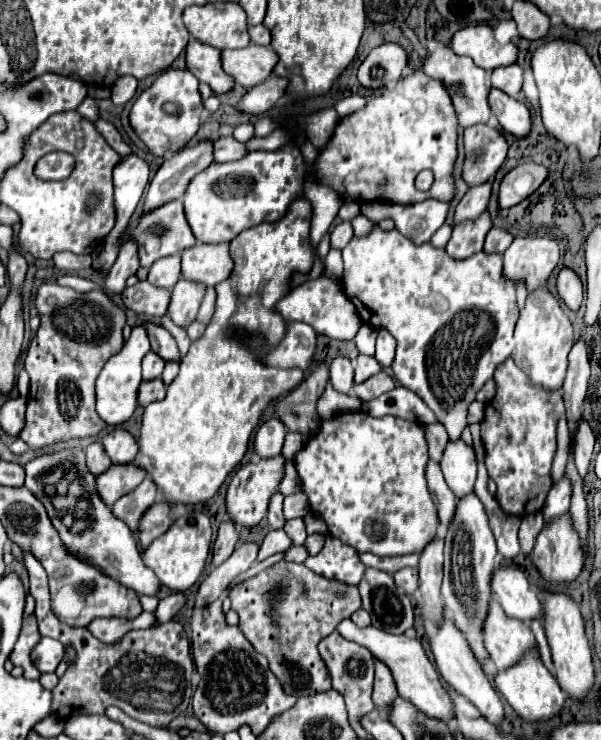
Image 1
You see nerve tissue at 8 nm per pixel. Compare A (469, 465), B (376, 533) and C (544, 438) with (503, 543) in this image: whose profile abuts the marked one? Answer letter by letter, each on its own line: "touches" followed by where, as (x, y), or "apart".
A: touches (476, 474)
B: apart
C: touches (505, 511)

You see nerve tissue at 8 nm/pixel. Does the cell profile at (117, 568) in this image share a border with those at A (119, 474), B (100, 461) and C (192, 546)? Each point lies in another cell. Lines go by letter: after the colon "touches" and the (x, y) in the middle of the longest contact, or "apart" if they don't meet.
A: touches (99, 494)
B: touches (87, 464)
C: touches (149, 568)

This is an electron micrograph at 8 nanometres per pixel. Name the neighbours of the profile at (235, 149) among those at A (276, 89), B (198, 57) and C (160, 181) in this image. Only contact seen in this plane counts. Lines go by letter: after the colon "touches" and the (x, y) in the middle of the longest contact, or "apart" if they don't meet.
A: apart
B: apart
C: touches (212, 151)

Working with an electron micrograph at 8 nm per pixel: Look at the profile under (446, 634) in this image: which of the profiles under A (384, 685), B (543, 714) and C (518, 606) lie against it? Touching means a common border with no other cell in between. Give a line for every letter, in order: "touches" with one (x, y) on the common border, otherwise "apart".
A: apart
B: touches (499, 694)
C: apart

